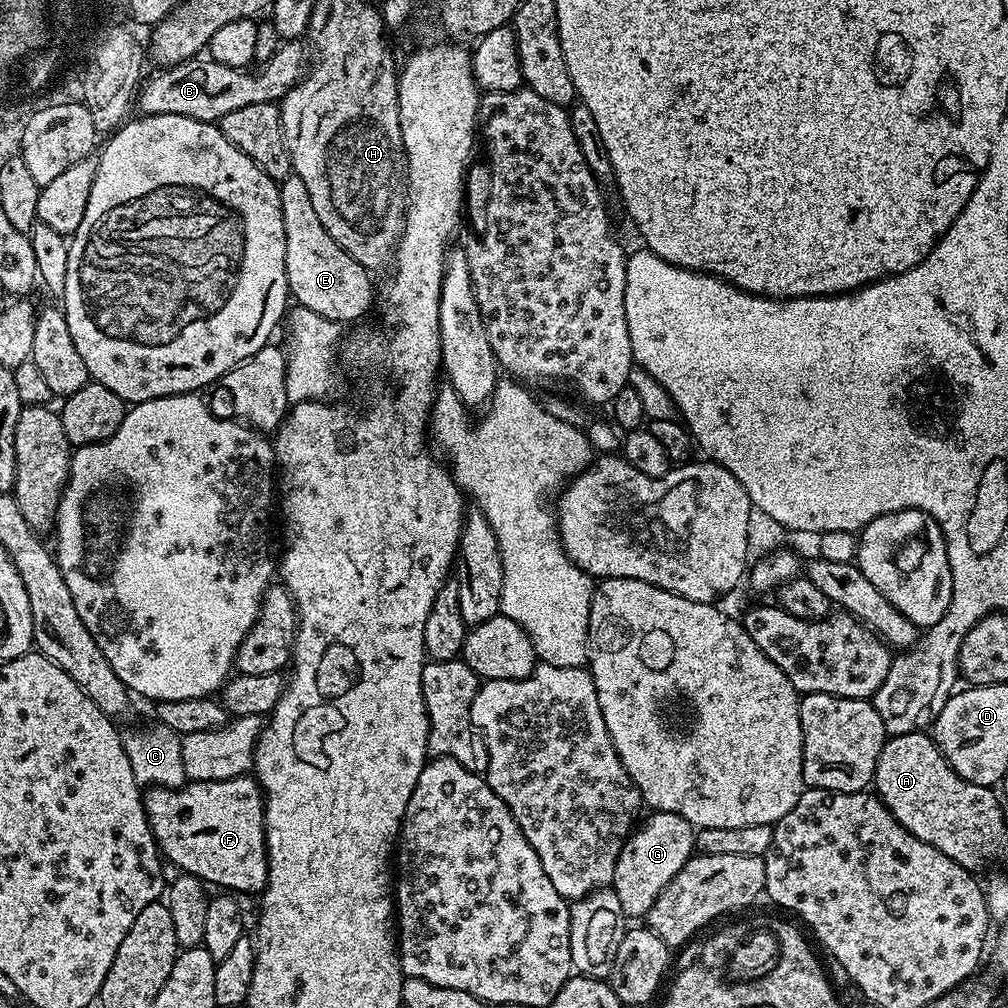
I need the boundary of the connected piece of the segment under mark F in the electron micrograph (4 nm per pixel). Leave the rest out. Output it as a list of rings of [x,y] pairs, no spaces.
[[[242,775],[226,781],[191,781],[185,783],[183,788],[162,788],[152,786],[143,793],[144,812],[148,816],[148,825],[152,828],[152,836],[156,839],[156,846],[160,855],[167,863],[174,865],[181,873],[189,876],[197,876],[205,885],[217,884],[217,889],[231,890],[233,893],[263,893],[268,881],[268,851],[266,850],[266,838],[264,837],[264,791],[260,789],[260,781],[251,775]]]

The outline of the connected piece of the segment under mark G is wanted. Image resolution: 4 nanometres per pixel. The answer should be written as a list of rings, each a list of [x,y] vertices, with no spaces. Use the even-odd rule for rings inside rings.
[[[653,811],[651,815],[644,825],[641,823],[628,837],[614,866],[610,888],[618,894],[618,902],[622,902],[622,910],[628,918],[647,917],[658,894],[666,890],[668,883],[684,869],[686,862],[696,852],[697,829],[689,820],[669,812]]]

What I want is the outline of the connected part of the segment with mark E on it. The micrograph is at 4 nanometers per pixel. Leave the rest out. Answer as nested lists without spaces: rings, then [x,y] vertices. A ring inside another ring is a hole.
[[[296,175],[279,181],[280,221],[286,230],[286,282],[291,299],[306,310],[314,310],[327,320],[347,325],[347,320],[360,320],[374,306],[374,284],[368,269],[355,261],[326,232],[314,211],[314,202],[306,191],[306,182]]]

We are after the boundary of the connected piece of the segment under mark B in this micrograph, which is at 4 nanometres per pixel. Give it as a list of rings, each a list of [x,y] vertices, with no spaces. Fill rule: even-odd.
[[[284,42],[269,60],[263,61],[257,72],[222,66],[210,58],[185,60],[183,64],[165,67],[153,80],[145,79],[139,85],[139,111],[145,116],[178,114],[195,120],[219,122],[226,114],[242,106],[254,106],[258,102],[270,104],[283,100],[284,95],[304,79],[309,56],[309,49],[303,43]]]

